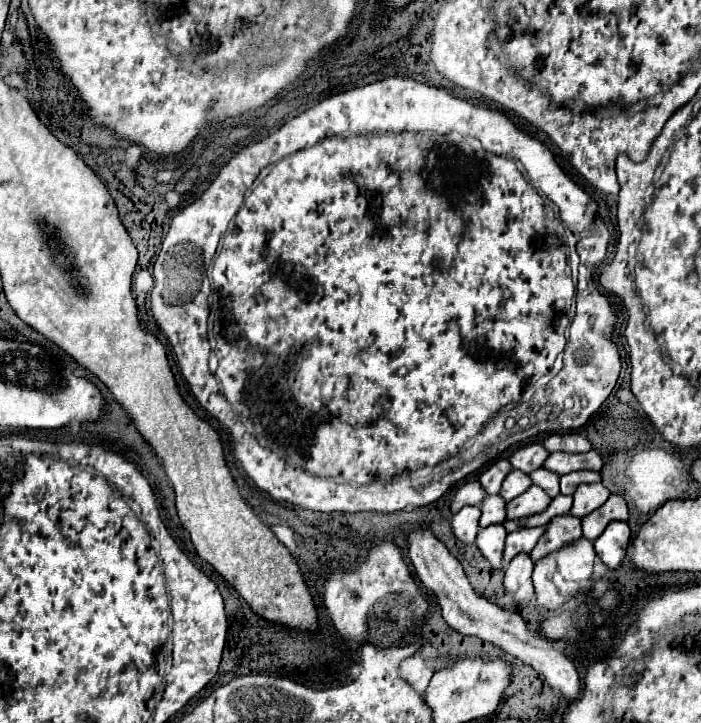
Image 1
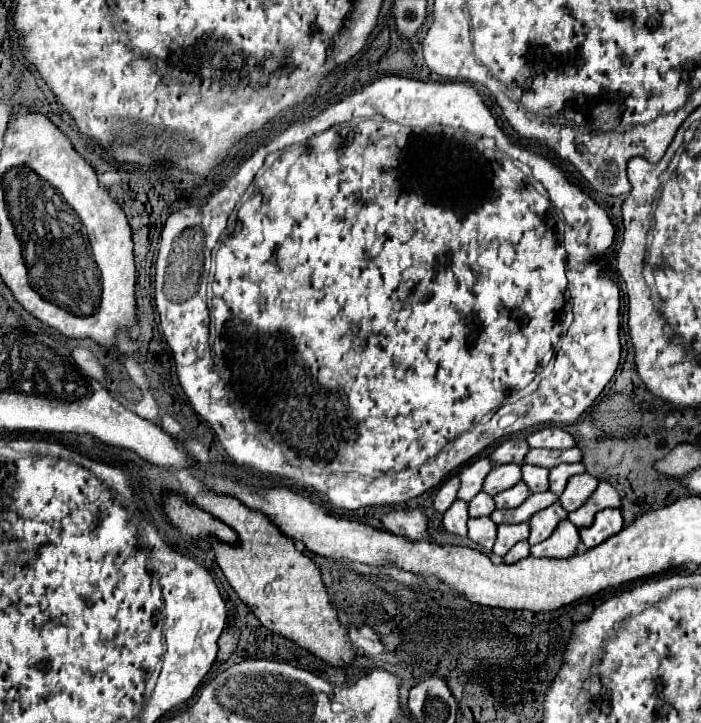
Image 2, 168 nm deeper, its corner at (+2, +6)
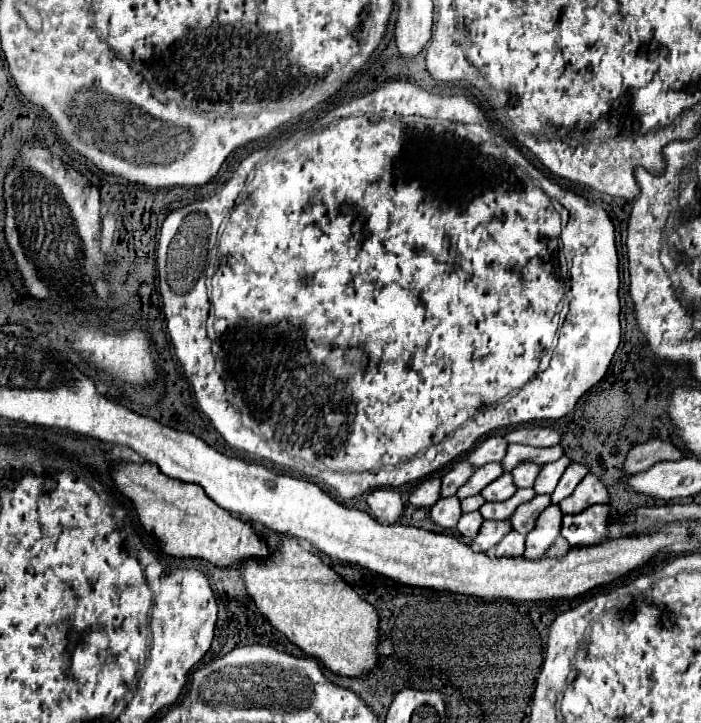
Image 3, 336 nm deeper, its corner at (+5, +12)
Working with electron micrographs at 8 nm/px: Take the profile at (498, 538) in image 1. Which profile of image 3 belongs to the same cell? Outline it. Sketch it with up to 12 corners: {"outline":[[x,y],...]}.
{"outline":[[480,512],[462,514],[456,530],[468,540],[480,532]]}

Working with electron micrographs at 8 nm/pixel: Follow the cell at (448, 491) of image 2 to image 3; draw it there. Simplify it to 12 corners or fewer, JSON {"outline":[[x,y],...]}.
{"outline":[[440,478],[424,480],[408,498],[418,508],[440,500]]}

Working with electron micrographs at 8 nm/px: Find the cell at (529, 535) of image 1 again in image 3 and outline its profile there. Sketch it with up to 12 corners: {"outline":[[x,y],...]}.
{"outline":[[486,520],[474,538],[480,552],[492,550],[508,532],[510,522]]}

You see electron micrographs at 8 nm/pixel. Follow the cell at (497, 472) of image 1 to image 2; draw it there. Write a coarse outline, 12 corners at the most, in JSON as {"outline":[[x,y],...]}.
{"outline":[[477,458],[459,472],[459,500],[469,502],[481,492],[493,468],[489,458]]}

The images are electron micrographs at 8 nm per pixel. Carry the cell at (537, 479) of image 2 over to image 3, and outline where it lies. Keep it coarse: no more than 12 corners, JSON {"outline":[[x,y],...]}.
{"outline":[[522,462],[512,470],[518,488],[530,488],[542,466]]}

